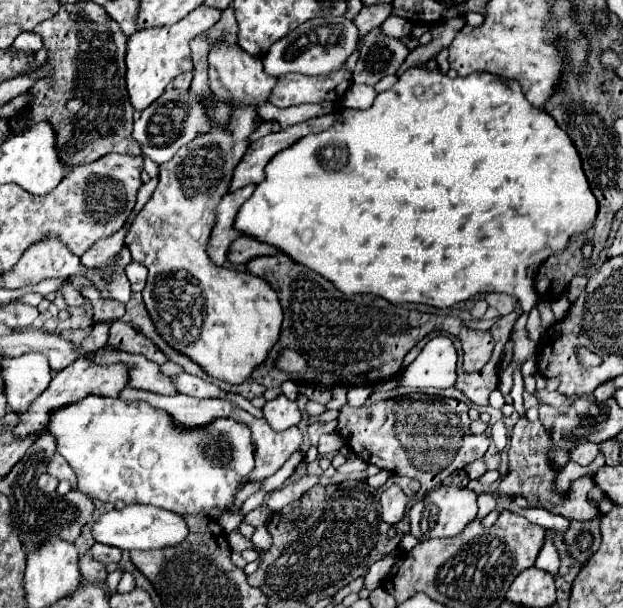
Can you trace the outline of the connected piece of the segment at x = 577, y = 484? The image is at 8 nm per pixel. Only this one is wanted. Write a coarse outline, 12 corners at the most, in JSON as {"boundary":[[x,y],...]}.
{"boundary":[[580,477],[570,485],[560,505],[538,505],[552,515],[572,521],[600,517],[586,493],[592,477]]}

